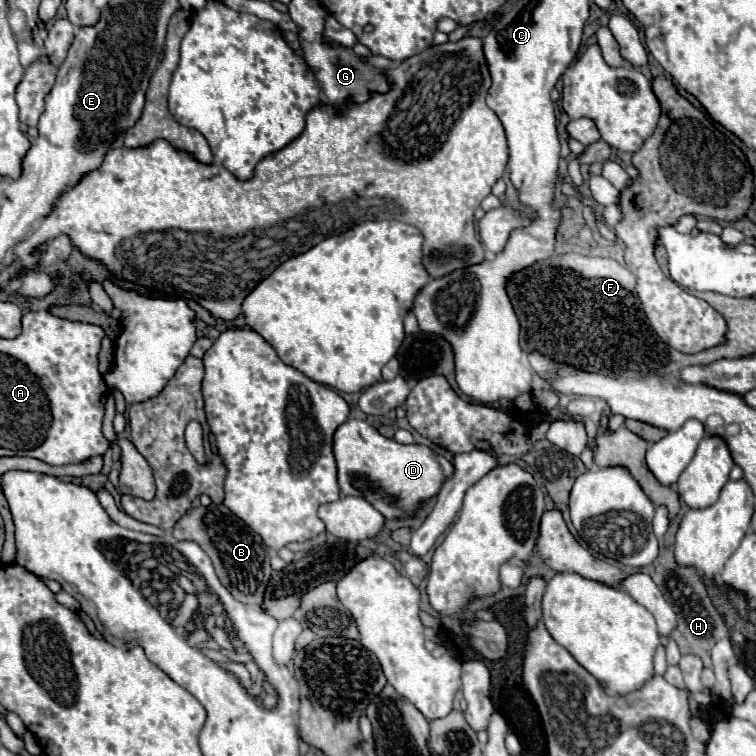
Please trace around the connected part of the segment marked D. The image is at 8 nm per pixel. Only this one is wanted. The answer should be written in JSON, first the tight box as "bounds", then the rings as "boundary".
{"bounds":[334,419,454,519],"boundary":[[[350,419],[334,433],[334,457],[338,463],[338,485],[344,495],[368,499],[386,519],[414,517],[422,503],[436,497],[454,465],[444,455],[426,445],[402,445],[396,439],[380,435],[372,425]]]}

